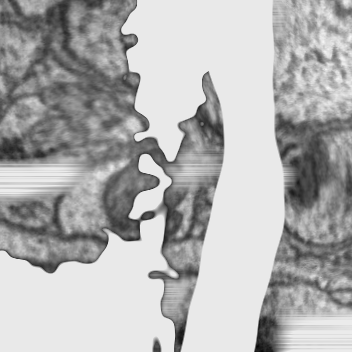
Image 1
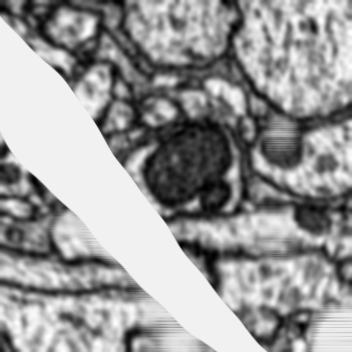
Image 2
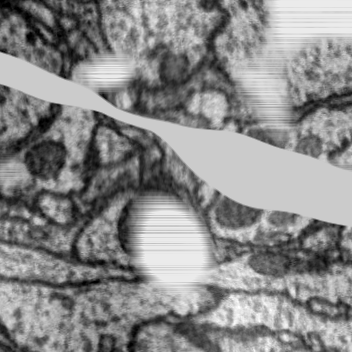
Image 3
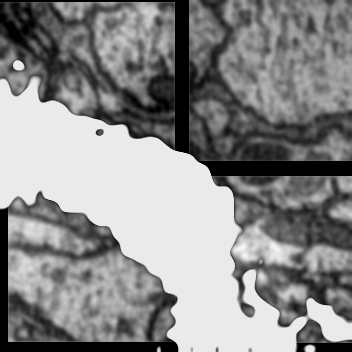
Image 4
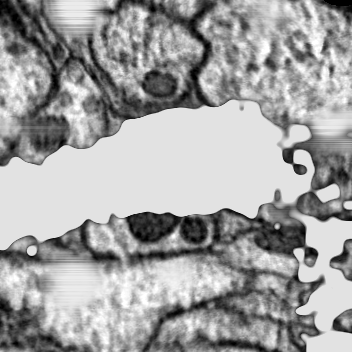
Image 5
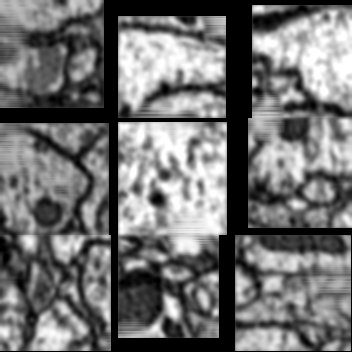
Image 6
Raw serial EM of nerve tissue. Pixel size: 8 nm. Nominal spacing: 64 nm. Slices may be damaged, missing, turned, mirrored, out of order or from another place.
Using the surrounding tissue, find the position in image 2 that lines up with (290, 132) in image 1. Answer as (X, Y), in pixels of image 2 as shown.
(280, 114)

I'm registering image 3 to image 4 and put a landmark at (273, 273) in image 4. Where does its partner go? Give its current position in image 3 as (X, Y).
(259, 297)

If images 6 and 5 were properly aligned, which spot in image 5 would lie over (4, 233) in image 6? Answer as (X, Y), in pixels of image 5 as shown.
(118, 102)

